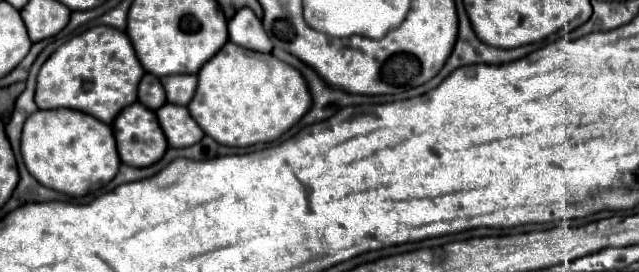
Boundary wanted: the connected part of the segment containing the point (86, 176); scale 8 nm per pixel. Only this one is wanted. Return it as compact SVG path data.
M71 108L37 110L27 118L21 138L21 154L27 170L47 188L85 196L111 182L121 166L113 128L85 112Z

